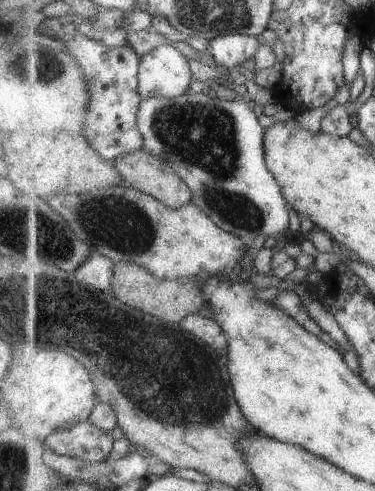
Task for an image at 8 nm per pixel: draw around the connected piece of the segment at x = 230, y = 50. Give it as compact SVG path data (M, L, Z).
M224 34L208 42L209 54L217 64L235 68L255 56L261 42L258 35Z

